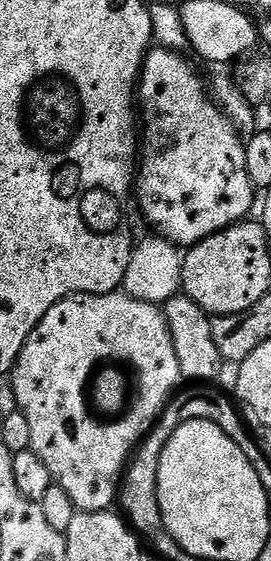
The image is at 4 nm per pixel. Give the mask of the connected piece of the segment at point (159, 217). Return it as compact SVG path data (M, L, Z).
M153 47L141 64L139 121L143 126L143 140L139 145L139 168L135 173L135 205L137 201L142 215L166 241L178 247L192 247L229 225L246 220L250 216L255 190L247 175L242 134L226 117L225 110L211 96L207 85L201 82L192 63L181 56L185 55L164 47Z

